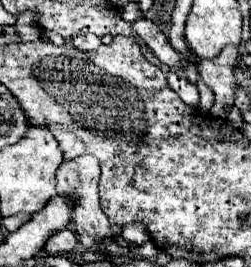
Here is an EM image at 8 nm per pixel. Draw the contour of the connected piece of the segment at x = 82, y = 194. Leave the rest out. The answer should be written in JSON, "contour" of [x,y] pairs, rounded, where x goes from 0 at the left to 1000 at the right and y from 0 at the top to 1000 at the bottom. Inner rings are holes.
{"contour":[[[327,581],[279,603],[255,603],[231,640],[223,640],[223,670],[231,670],[231,730],[247,723],[279,723],[279,738],[295,738],[295,835],[303,835],[303,873],[311,873],[315,903],[339,925],[394,925],[418,895],[454,895],[442,876],[442,843],[422,813],[422,798],[398,783],[390,760],[390,670],[398,670],[398,618],[390,596],[367,581]]]}

